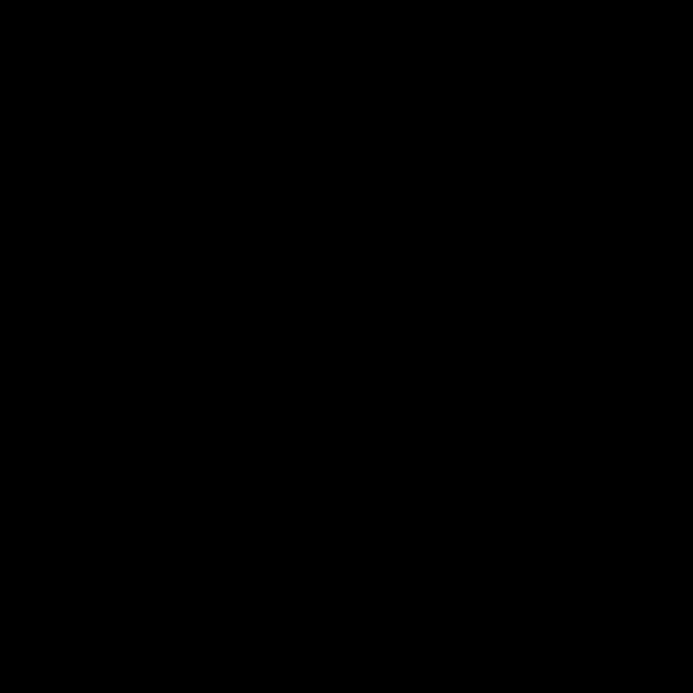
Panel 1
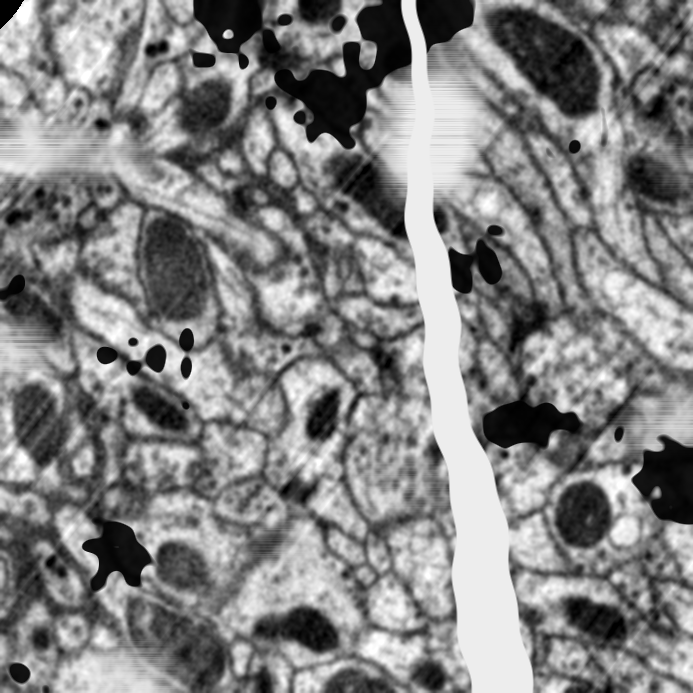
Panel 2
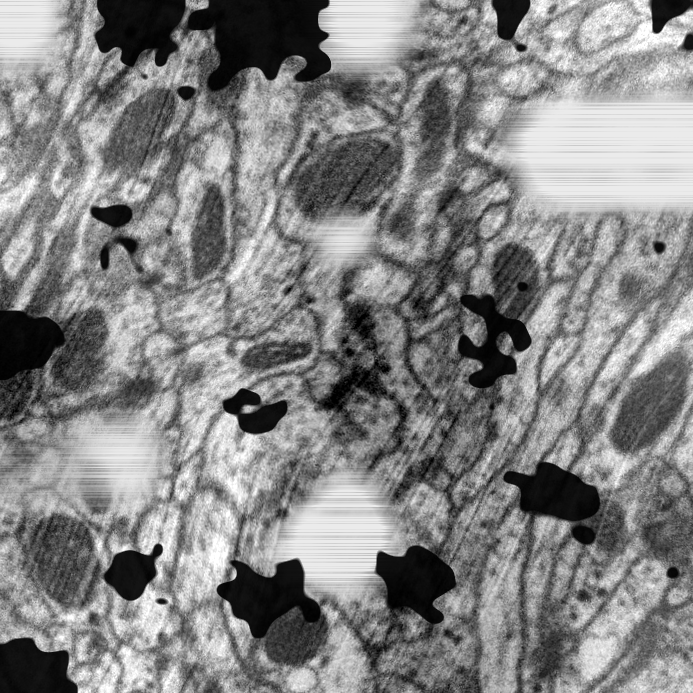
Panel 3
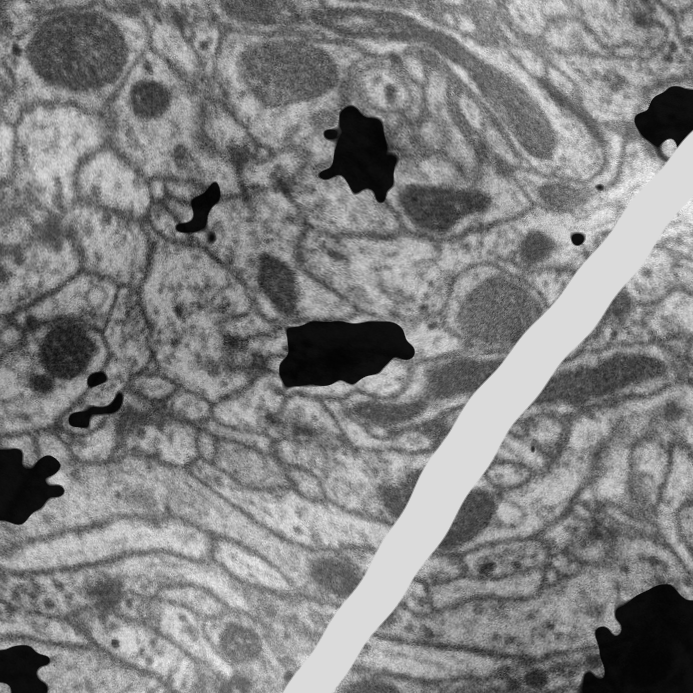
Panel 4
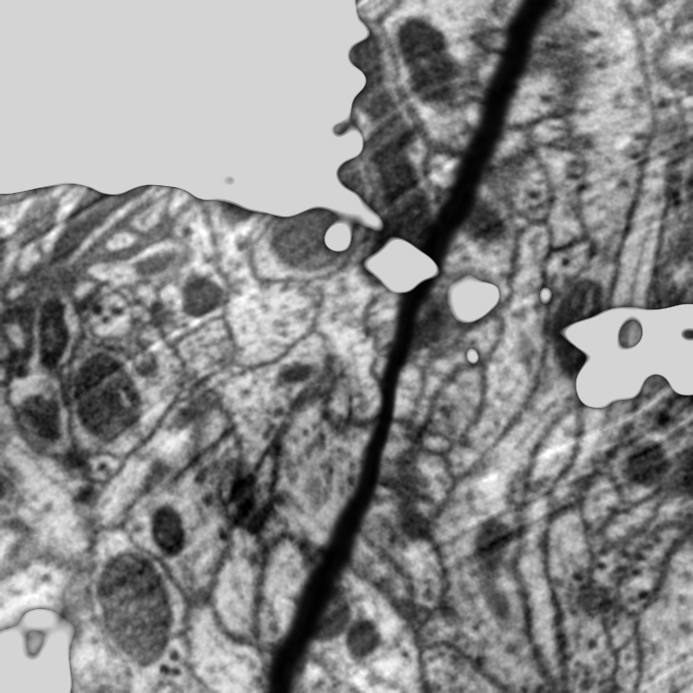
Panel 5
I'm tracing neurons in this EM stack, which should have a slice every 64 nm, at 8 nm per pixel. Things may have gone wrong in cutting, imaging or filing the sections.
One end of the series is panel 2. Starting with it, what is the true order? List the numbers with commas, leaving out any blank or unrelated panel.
2, 3, 4, 5

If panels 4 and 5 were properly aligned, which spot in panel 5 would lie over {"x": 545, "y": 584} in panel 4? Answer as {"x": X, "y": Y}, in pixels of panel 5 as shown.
{"x": 567, "y": 151}

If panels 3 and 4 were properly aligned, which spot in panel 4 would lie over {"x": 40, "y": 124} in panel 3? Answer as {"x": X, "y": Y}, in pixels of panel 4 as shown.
{"x": 511, "y": 8}

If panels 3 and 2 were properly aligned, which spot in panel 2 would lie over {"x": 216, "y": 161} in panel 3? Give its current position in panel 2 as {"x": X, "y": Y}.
{"x": 109, "y": 370}

